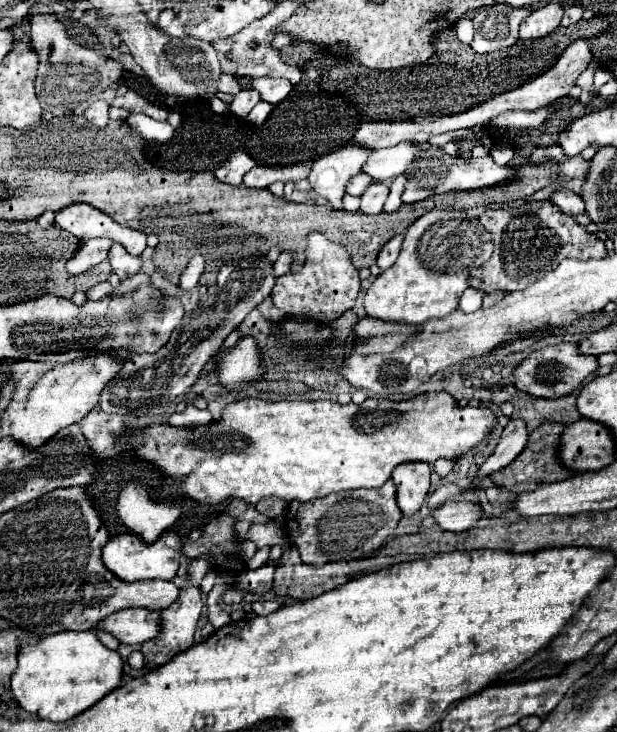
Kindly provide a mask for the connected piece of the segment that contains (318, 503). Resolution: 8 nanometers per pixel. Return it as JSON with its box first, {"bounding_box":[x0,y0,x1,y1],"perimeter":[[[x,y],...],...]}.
{"bounding_box":[286,480,402,568],"perimeter":[[[388,480],[382,488],[352,490],[316,498],[310,502],[290,502],[286,512],[286,536],[290,544],[300,552],[304,564],[322,568],[326,564],[350,564],[372,556],[386,538],[396,534],[398,520],[402,518],[396,504],[394,482]]]}

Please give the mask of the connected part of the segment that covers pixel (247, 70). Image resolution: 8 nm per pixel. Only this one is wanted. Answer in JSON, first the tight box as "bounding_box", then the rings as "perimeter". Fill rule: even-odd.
{"bounding_box":[212,2,306,84],"perimeter":[[[280,2],[270,14],[266,14],[264,18],[248,24],[242,32],[224,38],[224,40],[216,40],[212,42],[214,48],[218,50],[218,58],[222,64],[222,70],[226,74],[234,74],[234,76],[272,76],[272,78],[286,78],[292,84],[298,84],[302,78],[303,70],[282,62],[280,58],[280,50],[272,48],[272,40],[276,38],[276,28],[286,22],[286,18],[290,18],[294,14],[294,10],[306,6],[304,2]]]}

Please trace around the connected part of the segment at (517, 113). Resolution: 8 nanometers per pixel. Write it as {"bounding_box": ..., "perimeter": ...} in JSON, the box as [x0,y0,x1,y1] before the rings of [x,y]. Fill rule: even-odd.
{"bounding_box":[484,102,556,128],"perimeter":[[[550,102],[546,106],[540,106],[538,110],[526,112],[526,110],[508,110],[506,114],[498,114],[498,118],[492,118],[484,124],[484,128],[540,128],[546,118],[554,112],[556,102]]]}

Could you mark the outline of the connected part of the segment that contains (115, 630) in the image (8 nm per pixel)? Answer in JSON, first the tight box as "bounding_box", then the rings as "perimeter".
{"bounding_box":[98,608,162,644],"perimeter":[[[126,608],[110,614],[98,624],[98,628],[108,630],[122,644],[142,644],[160,634],[162,610],[146,608]]]}

